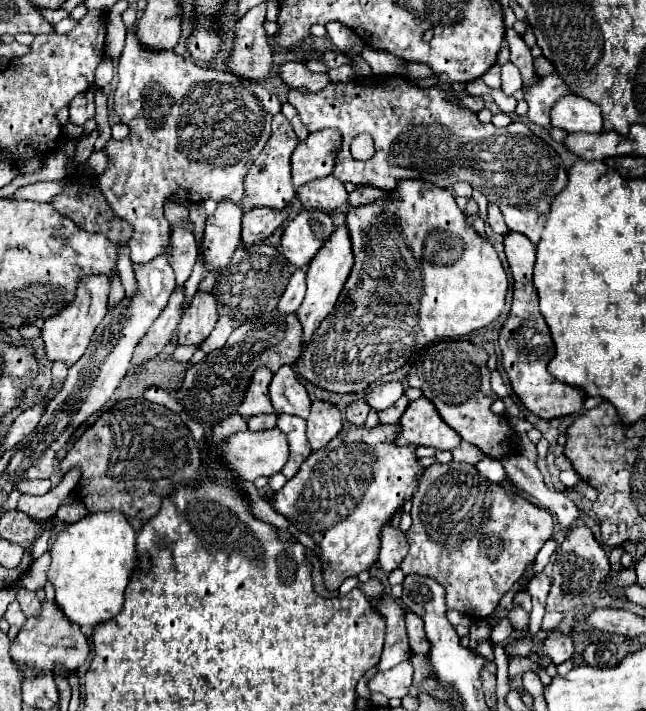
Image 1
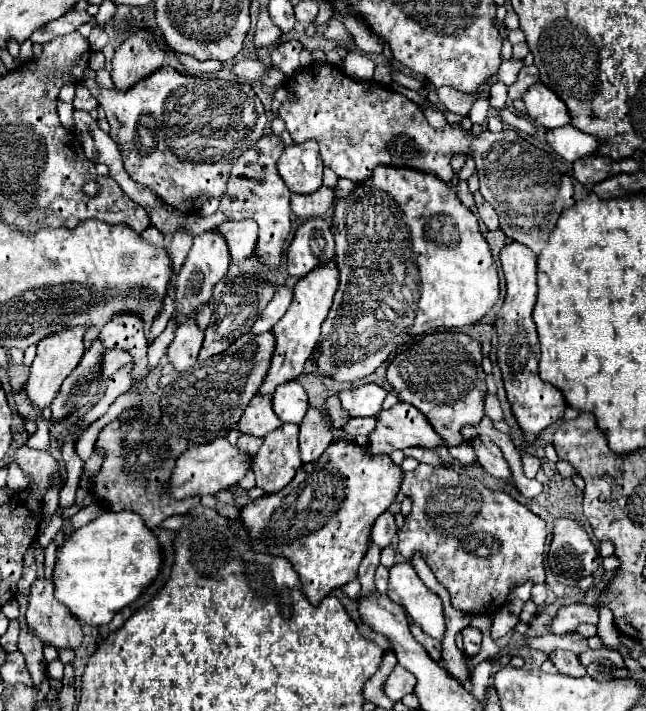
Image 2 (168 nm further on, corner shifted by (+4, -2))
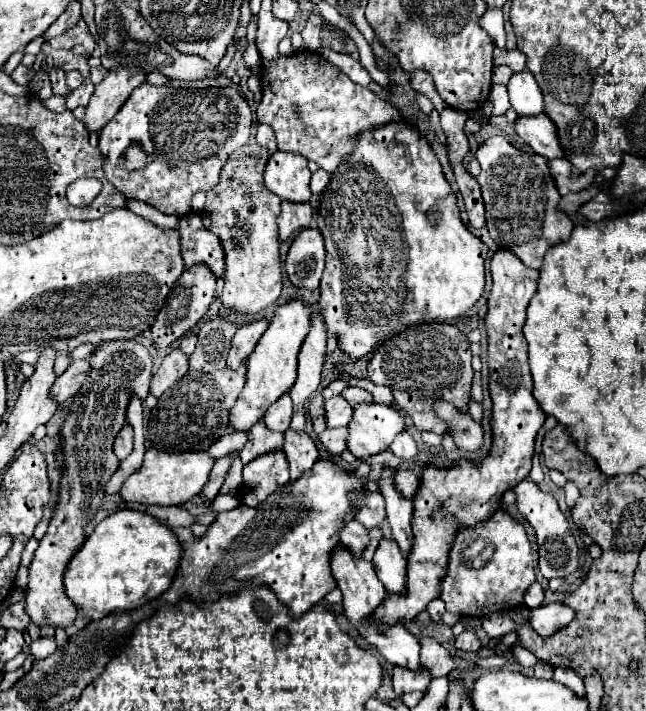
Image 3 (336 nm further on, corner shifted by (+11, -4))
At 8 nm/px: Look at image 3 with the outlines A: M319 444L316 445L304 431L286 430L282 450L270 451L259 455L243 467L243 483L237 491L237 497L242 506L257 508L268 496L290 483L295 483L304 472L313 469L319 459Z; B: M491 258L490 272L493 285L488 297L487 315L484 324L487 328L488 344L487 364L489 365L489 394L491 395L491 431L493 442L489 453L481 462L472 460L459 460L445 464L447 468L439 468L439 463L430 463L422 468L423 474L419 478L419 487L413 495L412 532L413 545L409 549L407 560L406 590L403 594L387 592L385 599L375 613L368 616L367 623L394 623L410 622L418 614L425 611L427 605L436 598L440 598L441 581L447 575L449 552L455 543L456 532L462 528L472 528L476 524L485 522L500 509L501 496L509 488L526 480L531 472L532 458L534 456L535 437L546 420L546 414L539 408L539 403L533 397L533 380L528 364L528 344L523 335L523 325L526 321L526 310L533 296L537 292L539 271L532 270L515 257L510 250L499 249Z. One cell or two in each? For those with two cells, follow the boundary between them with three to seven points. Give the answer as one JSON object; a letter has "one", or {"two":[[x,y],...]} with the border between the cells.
{"A":{"two":[[282,450],[288,466],[290,482]]},"B":"one"}

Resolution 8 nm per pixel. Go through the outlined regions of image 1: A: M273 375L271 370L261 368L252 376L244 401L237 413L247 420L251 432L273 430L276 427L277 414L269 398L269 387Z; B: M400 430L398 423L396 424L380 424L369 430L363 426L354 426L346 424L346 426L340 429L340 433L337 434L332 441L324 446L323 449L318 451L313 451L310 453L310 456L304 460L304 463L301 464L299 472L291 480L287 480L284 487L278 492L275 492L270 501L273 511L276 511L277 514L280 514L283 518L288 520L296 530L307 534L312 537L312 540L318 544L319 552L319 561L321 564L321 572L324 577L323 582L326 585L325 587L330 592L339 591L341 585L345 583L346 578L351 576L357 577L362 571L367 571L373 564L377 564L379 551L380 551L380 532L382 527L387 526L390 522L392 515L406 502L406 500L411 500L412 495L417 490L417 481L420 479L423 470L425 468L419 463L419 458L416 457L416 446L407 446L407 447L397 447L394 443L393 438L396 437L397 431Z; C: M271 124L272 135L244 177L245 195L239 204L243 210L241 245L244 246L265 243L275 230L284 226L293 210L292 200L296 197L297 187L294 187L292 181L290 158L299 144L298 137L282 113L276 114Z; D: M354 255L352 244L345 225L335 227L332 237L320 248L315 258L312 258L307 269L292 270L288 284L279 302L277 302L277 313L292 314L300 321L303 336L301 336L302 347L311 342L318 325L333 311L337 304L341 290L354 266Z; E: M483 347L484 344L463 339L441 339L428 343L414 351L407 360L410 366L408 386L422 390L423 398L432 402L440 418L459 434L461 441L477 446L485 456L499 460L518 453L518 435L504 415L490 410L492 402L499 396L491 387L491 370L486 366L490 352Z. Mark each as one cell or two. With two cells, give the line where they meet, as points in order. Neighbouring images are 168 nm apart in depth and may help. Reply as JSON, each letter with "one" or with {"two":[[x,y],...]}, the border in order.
{"A":{"two":[[274,413],[260,413],[247,421]]},"B":"one","C":{"two":[[290,205],[281,209],[265,208],[262,206],[243,211]]},"D":{"two":[[305,269],[305,294],[295,312]]},"E":"one"}

